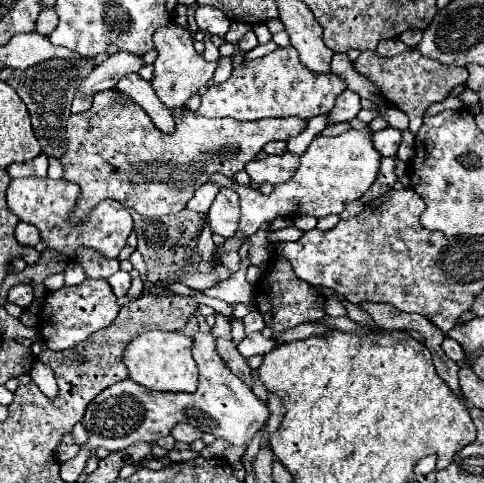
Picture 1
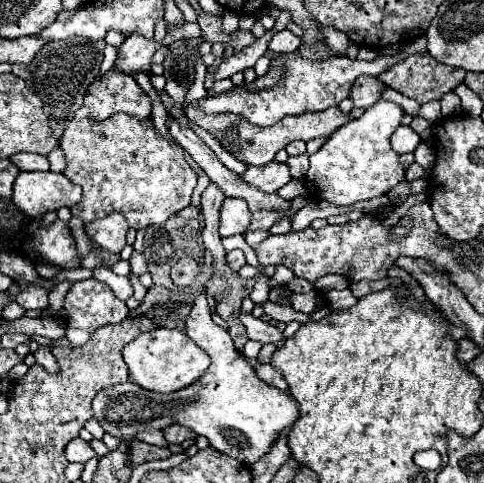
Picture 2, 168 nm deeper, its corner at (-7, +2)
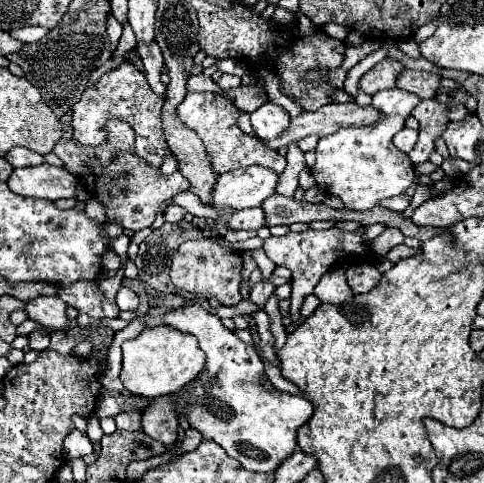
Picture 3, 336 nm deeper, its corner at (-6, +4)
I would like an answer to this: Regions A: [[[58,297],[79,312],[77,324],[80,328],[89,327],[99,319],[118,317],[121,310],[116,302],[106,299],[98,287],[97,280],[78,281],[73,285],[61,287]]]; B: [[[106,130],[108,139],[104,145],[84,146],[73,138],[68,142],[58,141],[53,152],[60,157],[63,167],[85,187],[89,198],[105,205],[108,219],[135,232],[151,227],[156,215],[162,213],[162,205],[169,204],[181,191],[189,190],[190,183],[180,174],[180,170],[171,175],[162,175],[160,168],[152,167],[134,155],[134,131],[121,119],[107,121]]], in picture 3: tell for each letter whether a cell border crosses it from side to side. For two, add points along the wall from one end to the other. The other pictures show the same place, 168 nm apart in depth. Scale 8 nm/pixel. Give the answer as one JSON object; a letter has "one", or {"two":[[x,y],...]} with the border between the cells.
{"A":"one","B":"one"}

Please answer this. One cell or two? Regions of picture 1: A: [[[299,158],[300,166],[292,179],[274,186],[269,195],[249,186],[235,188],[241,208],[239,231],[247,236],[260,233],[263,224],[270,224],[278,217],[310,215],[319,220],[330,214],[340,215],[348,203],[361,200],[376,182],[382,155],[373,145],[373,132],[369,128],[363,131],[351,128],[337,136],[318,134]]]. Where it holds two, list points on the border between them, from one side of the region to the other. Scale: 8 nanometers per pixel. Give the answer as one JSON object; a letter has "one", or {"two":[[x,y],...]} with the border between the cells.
{"A":"one"}

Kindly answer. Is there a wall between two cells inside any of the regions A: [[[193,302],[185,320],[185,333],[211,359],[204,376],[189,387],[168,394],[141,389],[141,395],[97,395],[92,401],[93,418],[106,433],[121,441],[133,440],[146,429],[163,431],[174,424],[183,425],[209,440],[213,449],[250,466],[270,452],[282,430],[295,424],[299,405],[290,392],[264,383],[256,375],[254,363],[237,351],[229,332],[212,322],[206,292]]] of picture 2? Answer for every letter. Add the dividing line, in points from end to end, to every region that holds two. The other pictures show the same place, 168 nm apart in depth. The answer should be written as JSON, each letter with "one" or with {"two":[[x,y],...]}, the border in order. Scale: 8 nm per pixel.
{"A":"one"}

